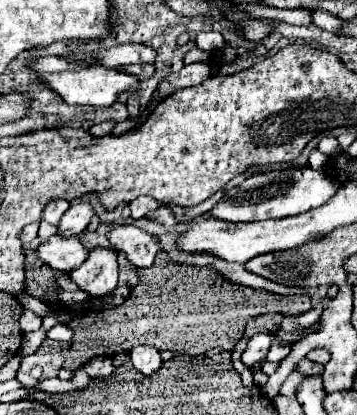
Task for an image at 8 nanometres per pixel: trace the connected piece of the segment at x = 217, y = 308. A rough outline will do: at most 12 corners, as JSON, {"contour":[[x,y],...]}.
{"contour":[[164,252],[120,310],[86,312],[72,342],[78,370],[148,344],[232,350],[250,318],[300,316],[310,296],[226,282]]}

